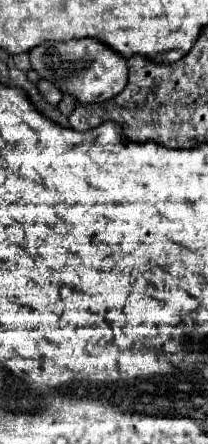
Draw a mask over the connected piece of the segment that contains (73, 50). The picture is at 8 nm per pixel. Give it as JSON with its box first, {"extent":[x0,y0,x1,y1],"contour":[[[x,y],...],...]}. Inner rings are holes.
{"extent":[30,39,128,103],"contour":[[[74,39],[74,41],[48,41],[30,51],[32,69],[46,81],[54,83],[54,87],[62,95],[72,95],[78,103],[104,103],[116,97],[128,81],[126,59],[114,53],[110,47],[96,39]]]}

